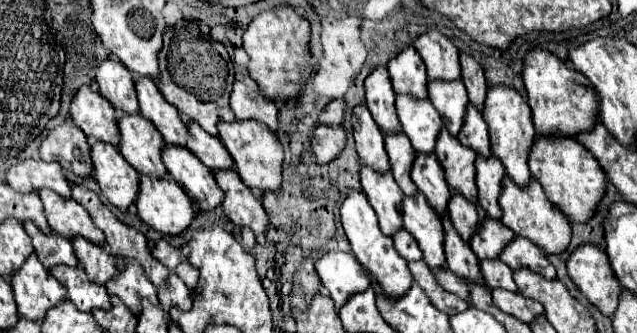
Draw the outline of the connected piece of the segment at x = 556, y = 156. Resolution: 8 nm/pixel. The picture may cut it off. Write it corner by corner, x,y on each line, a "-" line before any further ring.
537,135
529,153
529,169
545,189
551,203
559,205
559,209
571,221
585,223
593,217
593,211
605,193
607,179
595,157
583,145
579,145
577,139
565,135
555,135
555,139

